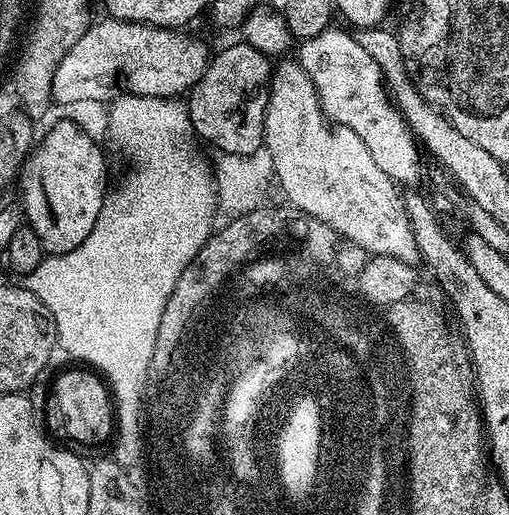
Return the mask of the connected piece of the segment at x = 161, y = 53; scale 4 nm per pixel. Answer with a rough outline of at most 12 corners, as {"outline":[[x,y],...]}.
{"outline":[[92,22],[61,59],[51,98],[104,103],[124,83],[170,99],[205,73],[182,30]]}

